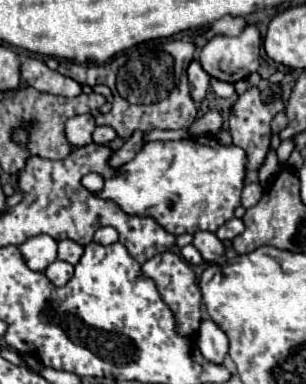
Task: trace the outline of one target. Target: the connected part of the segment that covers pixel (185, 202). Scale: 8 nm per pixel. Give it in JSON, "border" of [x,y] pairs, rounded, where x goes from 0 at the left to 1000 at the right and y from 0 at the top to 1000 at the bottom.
{"border":[[[693,352],[595,367],[497,367],[477,372],[431,419],[405,424],[373,461],[346,466],[340,492],[314,503],[314,513],[366,518],[418,560],[497,565],[523,591],[536,591],[549,607],[575,617],[595,607],[634,612],[641,602],[706,607],[712,591],[725,591],[739,576],[765,565],[765,544],[784,534],[797,456],[804,456],[804,398],[771,378],[732,383]]]}

